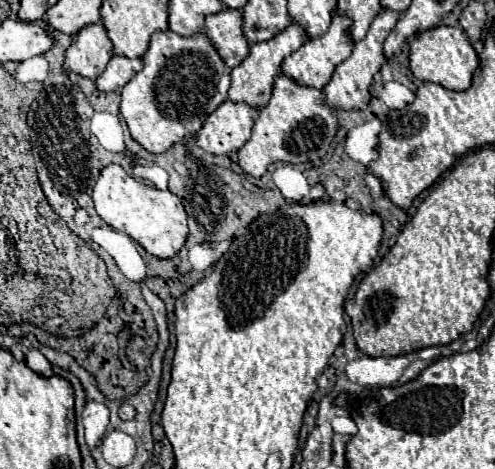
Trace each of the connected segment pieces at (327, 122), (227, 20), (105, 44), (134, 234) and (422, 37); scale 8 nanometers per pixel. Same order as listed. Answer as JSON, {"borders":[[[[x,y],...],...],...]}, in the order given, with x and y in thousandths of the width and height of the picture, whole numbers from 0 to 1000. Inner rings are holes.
{"borders":[[[[564,158],[543,222],[523,235],[507,294],[483,320],[483,354],[507,375],[531,375],[539,354],[552,345],[608,350],[648,341],[669,316],[681,273],[677,235],[661,226],[653,192],[612,183],[580,158]]],[[[451,17],[442,30],[418,34],[414,72],[426,81],[434,94],[438,111],[455,128],[463,145],[483,141],[483,132],[503,115],[507,90],[491,81],[491,26],[487,21],[467,21]]],[[[204,47],[184,51],[160,64],[156,90],[147,85],[135,102],[131,149],[192,171],[212,149],[224,119],[224,81],[216,81],[216,64],[208,64]]],[[[220,350],[204,362],[200,384],[188,401],[188,431],[196,456],[232,490],[253,495],[273,516],[281,516],[301,542],[317,550],[354,546],[382,499],[378,456],[366,422],[341,405],[321,405],[265,375],[248,354]]],[[[883,55],[842,72],[826,94],[826,141],[846,171],[891,179],[907,192],[943,192],[952,162],[968,141],[968,124],[931,60]]]]}

